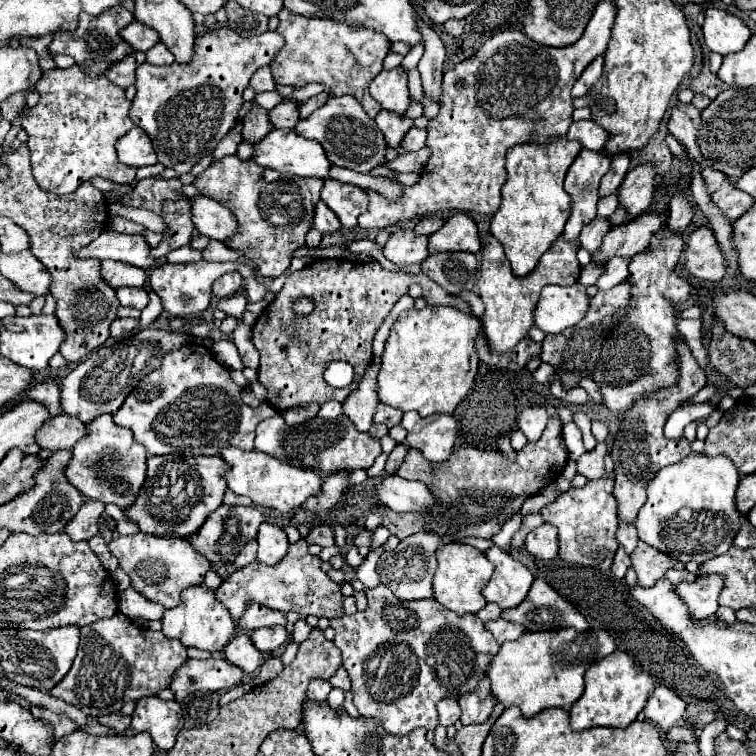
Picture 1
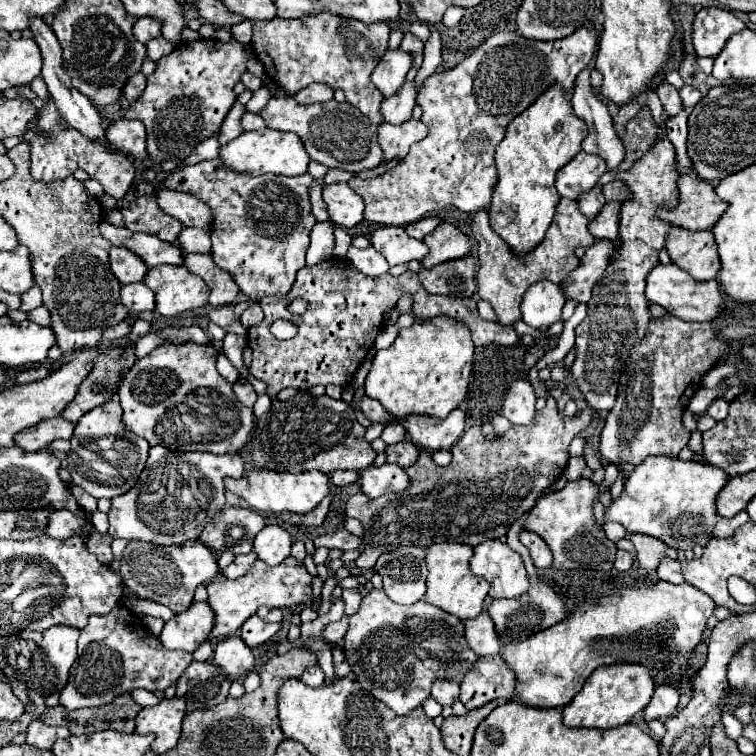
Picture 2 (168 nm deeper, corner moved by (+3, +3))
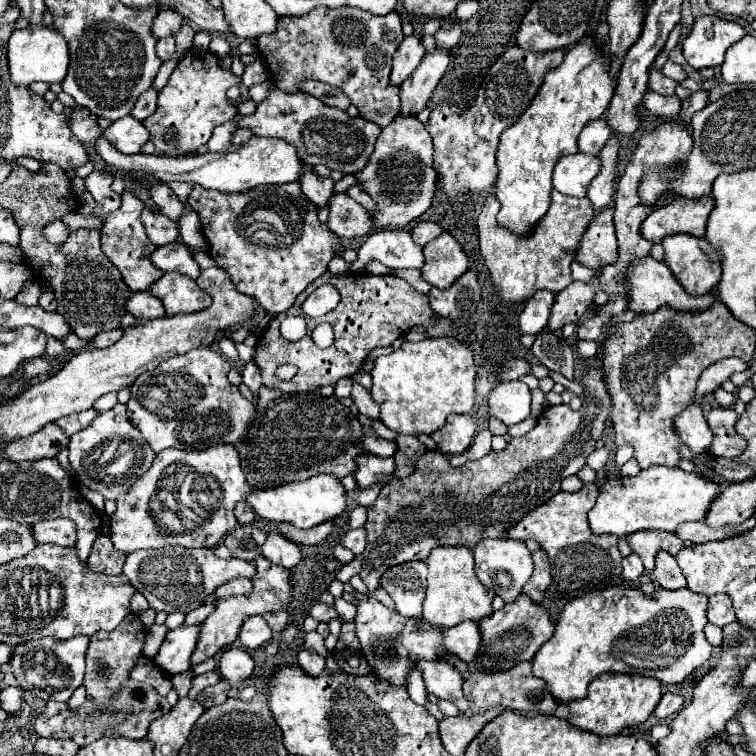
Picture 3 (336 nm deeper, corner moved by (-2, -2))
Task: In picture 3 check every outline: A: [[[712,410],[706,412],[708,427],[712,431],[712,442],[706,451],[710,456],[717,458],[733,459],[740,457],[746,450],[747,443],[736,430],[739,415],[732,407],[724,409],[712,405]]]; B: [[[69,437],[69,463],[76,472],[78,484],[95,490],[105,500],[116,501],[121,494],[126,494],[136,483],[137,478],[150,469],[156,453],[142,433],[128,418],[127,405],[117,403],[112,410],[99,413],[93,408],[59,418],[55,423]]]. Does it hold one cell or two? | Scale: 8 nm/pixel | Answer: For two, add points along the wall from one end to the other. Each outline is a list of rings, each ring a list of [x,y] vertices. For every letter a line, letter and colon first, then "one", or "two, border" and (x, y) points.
A: one
B: two, border (99, 413), (85, 426), (69, 436)

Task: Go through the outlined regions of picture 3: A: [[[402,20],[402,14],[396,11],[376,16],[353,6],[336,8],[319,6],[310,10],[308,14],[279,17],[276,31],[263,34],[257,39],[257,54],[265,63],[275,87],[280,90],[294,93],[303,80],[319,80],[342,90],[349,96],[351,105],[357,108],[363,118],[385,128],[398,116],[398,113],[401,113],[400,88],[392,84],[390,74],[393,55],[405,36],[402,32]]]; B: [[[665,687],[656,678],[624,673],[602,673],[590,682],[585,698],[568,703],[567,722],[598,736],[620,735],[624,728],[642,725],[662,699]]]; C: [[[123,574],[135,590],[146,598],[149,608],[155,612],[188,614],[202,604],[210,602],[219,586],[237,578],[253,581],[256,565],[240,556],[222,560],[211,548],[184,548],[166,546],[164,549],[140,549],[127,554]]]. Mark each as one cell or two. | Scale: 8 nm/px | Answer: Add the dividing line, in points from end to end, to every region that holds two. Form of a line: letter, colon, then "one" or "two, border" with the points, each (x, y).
A: one
B: one
C: one

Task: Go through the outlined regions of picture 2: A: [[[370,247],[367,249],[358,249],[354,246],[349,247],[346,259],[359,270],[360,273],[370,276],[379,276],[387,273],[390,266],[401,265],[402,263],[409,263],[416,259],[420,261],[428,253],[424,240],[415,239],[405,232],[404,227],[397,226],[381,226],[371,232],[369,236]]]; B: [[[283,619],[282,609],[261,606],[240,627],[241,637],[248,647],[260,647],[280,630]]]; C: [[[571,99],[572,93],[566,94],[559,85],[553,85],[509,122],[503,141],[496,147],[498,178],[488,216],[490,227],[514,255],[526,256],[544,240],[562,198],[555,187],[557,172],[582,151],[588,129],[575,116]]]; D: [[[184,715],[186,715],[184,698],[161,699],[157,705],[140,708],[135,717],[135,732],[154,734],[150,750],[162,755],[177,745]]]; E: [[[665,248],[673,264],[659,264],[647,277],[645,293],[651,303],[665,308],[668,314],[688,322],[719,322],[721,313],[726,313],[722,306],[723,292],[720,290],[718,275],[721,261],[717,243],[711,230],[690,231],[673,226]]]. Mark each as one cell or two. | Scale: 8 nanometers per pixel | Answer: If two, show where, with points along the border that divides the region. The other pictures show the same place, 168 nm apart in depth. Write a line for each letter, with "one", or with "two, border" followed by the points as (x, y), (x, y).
A: two, border (371, 246), (382, 255), (390, 265)
B: two, border (256, 613), (266, 622), (279, 623)
C: one
D: one
E: two, border (673, 264), (677, 264), (698, 280), (713, 278), (717, 280)

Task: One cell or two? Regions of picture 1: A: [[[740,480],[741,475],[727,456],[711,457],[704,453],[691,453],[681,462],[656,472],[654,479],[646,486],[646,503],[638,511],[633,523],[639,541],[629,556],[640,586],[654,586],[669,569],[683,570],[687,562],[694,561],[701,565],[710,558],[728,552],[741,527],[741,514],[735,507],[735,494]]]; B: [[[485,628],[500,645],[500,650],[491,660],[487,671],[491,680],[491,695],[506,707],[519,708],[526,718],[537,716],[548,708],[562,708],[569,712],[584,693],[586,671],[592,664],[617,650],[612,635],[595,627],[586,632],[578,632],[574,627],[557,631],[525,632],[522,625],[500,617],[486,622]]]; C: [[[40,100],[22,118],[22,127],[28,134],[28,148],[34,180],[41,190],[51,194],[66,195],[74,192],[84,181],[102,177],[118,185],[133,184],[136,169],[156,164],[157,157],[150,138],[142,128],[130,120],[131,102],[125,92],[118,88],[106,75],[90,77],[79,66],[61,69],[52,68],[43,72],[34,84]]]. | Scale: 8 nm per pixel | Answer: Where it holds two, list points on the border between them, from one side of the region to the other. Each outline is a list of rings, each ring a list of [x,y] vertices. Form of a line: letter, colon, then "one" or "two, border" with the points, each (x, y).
A: two, border (639, 541), (645, 541), (684, 564)
B: two, border (525, 632), (516, 639), (506, 640), (500, 645)
C: two, border (135, 125), (115, 143), (114, 147), (117, 157), (122, 163), (136, 168)

